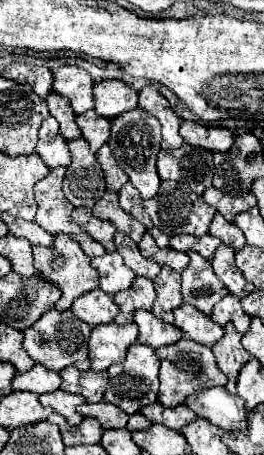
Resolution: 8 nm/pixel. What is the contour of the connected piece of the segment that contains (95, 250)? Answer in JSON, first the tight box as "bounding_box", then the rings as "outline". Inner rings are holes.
{"bounding_box":[35,166,105,256],"outline":[[[59,166],[51,170],[41,182],[37,182],[35,186],[35,200],[37,200],[35,222],[41,228],[45,228],[49,234],[63,232],[71,236],[73,240],[81,244],[83,250],[87,250],[87,256],[101,256],[105,250],[91,236],[87,236],[81,228],[77,228],[71,218],[73,204],[61,192],[63,176],[65,176],[65,168]]]}

